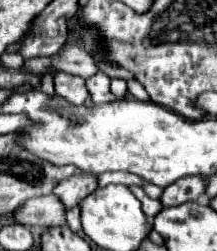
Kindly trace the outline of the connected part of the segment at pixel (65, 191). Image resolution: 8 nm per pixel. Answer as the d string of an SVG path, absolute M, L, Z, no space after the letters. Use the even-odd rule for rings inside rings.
M79 175L79 177L69 177L61 181L53 193L59 197L59 201L65 205L65 209L71 209L81 203L87 195L91 195L97 189L97 179L91 175Z

